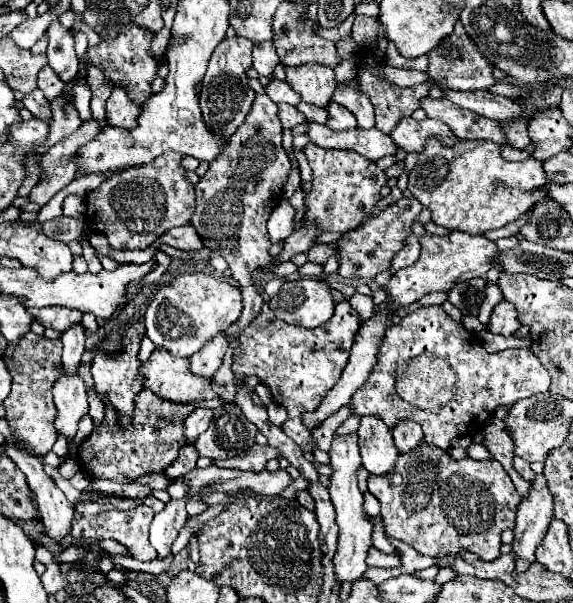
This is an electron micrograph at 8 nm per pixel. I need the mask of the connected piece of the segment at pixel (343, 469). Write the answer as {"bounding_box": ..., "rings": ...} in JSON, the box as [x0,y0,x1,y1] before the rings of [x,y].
{"bounding_box":[329,434,371,582],"rings":[[[349,434],[349,436],[335,436],[331,450],[331,468],[335,470],[329,486],[331,492],[331,502],[335,506],[337,512],[337,526],[339,526],[339,544],[337,544],[337,552],[335,552],[335,574],[339,576],[339,580],[349,580],[353,582],[355,578],[361,578],[363,572],[367,570],[365,564],[365,556],[367,550],[371,548],[371,522],[363,510],[363,494],[357,488],[357,476],[355,470],[361,466],[361,456],[359,456],[359,446],[357,446],[357,434]]]}

